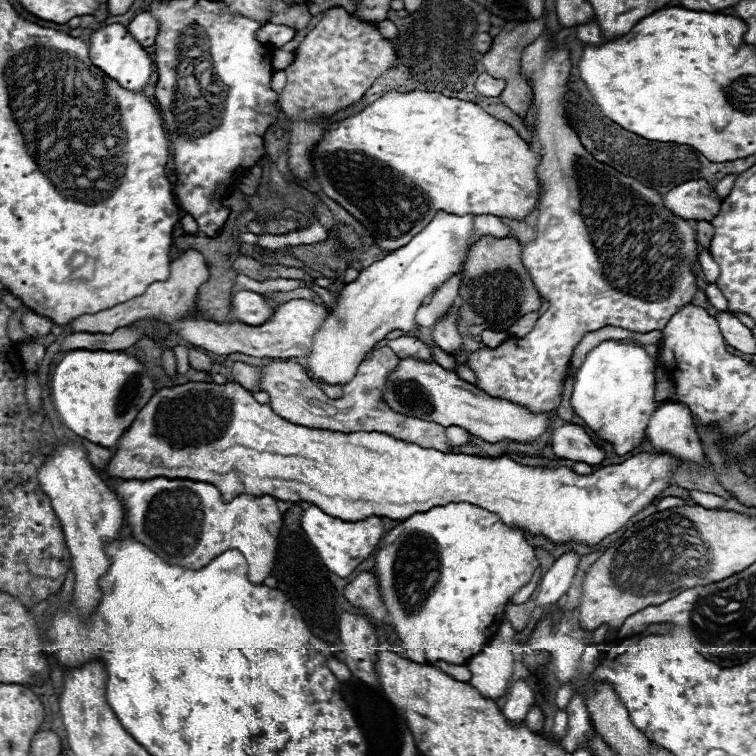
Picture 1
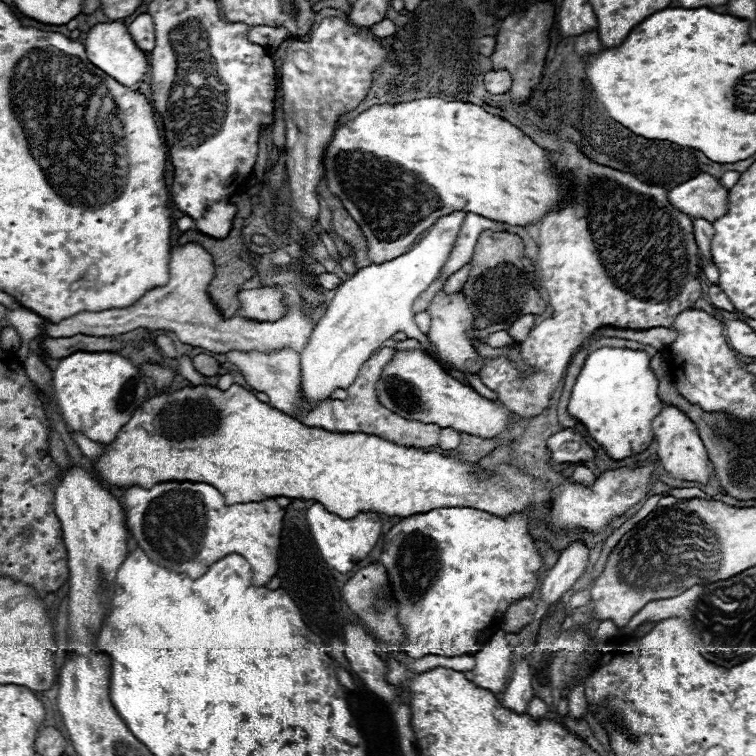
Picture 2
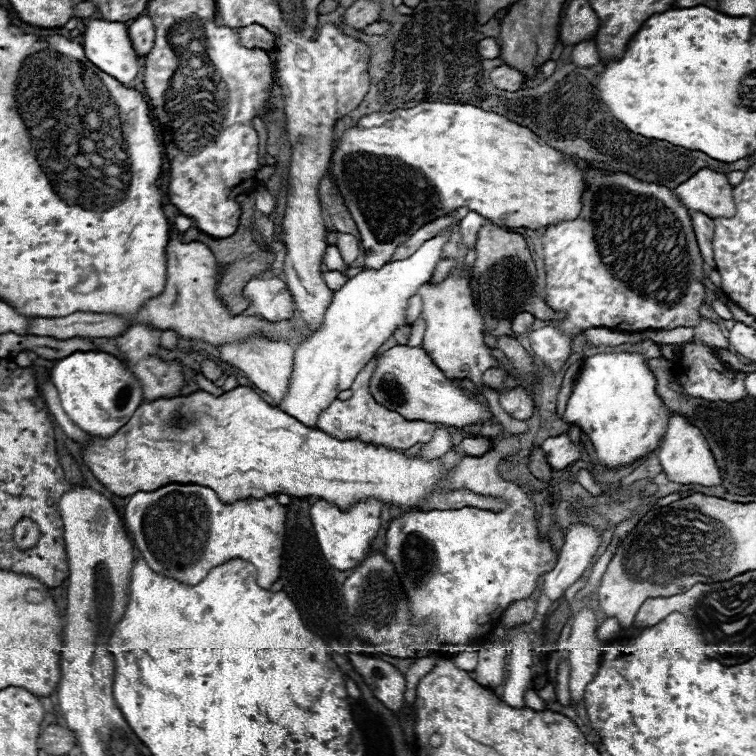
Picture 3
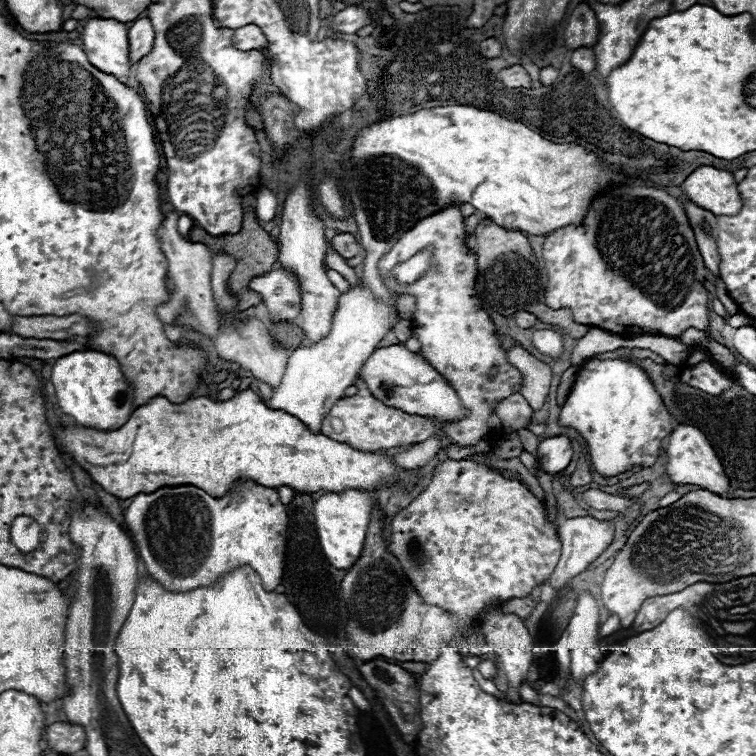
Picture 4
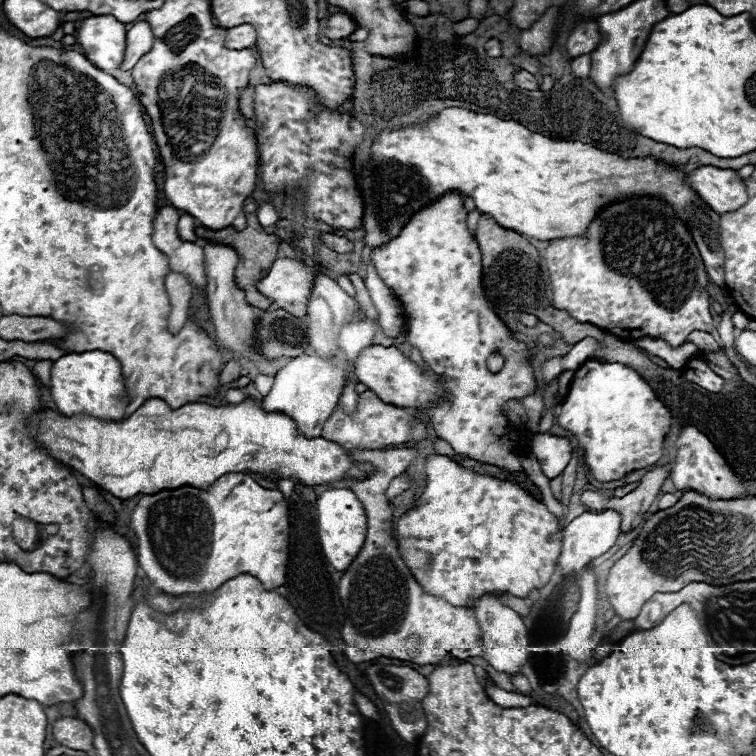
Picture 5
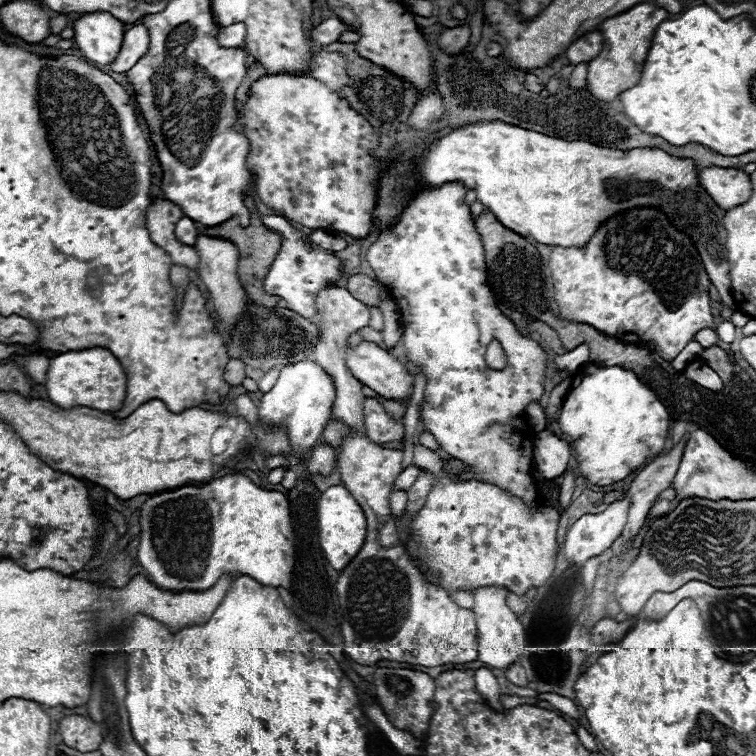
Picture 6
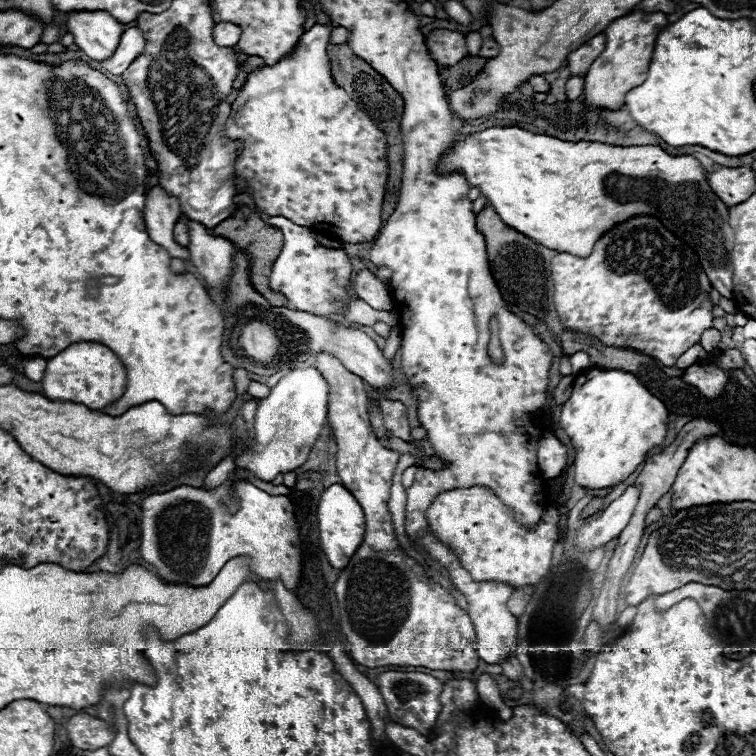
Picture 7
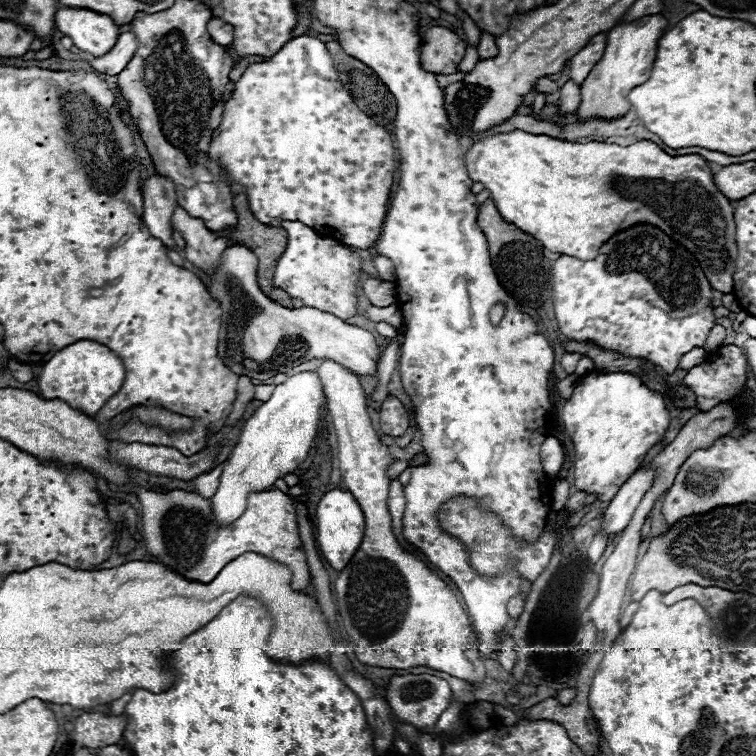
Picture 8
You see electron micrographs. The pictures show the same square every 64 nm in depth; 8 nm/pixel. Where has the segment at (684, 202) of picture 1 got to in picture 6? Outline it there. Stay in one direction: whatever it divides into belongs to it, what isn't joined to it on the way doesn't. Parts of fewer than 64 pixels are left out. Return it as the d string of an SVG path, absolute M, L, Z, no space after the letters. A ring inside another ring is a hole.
M700 168L698 180L700 186L710 194L710 198L714 198L718 206L722 206L722 210L732 210L734 206L740 206L752 194L750 176L738 168Z

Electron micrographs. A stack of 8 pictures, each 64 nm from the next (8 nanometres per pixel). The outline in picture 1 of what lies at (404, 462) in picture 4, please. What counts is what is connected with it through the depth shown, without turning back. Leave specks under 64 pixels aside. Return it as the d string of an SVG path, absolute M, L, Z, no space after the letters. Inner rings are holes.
M448 426L446 436L448 436L448 440L450 440L452 444L456 444L456 446L464 444L464 442L470 438L470 434L468 434L466 430L462 430L460 426Z

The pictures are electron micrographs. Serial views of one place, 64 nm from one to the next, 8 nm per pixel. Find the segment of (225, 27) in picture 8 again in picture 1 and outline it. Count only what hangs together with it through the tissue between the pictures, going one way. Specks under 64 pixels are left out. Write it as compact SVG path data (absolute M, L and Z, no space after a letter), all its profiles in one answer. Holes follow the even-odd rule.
M268 22L266 26L262 26L262 28L256 32L256 38L258 38L262 44L270 42L270 44L274 44L276 48L284 46L284 44L290 42L294 36L296 36L296 30L294 30L294 28L290 28L290 26L286 26L286 24L272 24L272 22Z

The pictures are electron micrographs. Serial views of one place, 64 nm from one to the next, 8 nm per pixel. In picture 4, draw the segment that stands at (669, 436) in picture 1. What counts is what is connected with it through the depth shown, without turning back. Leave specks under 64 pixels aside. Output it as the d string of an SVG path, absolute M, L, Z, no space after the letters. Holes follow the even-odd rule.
M676 424L664 452L666 452L664 454L666 456L666 474L670 476L670 480L674 484L694 484L694 486L700 486L700 488L716 492L716 494L730 492L728 476L724 474L724 468L714 452L714 448L710 446L708 438L698 428L688 426L688 424Z

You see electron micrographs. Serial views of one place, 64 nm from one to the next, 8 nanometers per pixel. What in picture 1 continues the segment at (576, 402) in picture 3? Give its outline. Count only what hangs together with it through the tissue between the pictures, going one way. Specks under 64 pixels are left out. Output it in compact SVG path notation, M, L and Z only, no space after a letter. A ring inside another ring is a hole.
M604 340L596 348L592 348L582 366L574 376L574 392L572 392L572 408L586 422L590 430L596 432L598 438L610 442L616 454L626 454L640 444L644 438L644 428L648 424L650 414L656 410L654 402L654 360L640 344L622 344L618 340Z

